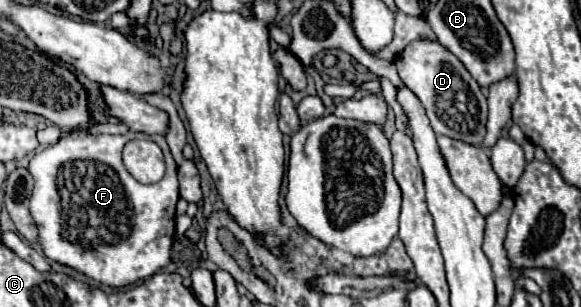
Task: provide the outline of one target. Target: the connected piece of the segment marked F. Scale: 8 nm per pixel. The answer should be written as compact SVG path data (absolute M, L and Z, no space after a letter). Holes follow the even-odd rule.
M129 131L125 135L61 137L55 145L41 149L31 157L29 173L35 181L31 195L31 217L39 227L39 243L49 259L73 267L87 277L111 287L125 287L129 283L135 283L137 279L147 279L169 265L171 245L175 237L175 203L179 199L179 185L177 165L163 135L147 137L145 133ZM131 139L149 139L163 149L167 173L159 183L141 185L125 169L121 153L125 143Z

